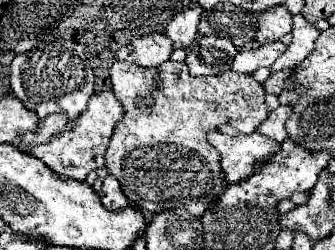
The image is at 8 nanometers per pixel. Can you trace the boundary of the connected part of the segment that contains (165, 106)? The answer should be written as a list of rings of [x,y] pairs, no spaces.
[[[115,61],[109,79],[125,109],[125,117],[117,123],[105,153],[109,173],[117,177],[133,207],[159,213],[161,201],[167,199],[157,195],[169,195],[171,207],[175,203],[193,217],[201,217],[227,189],[221,157],[207,141],[207,133],[253,133],[269,117],[263,85],[251,75],[235,71],[217,77],[191,77],[185,63],[173,61],[155,69]]]

